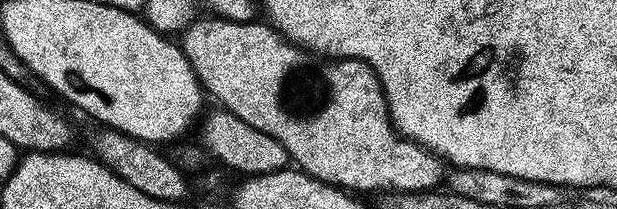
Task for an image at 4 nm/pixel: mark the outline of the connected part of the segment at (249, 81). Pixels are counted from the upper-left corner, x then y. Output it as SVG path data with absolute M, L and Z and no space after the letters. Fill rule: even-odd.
M205 16L189 25L180 37L180 46L183 53L187 57L187 61L191 65L196 77L199 79L204 91L212 98L217 100L216 103L227 109L242 119L244 123L248 123L255 130L263 131L274 139L278 139L287 149L289 158L293 164L305 173L328 185L335 185L337 188L347 189L356 193L362 191L374 191L380 193L383 191L391 192L429 192L435 190L445 180L446 167L443 160L436 154L429 152L428 149L422 148L421 145L406 137L401 137L394 129L391 117L388 111L388 101L385 99L384 89L381 86L380 79L372 68L365 62L354 60L352 58L333 58L323 59L308 50L300 48L299 45L293 44L286 40L276 29L272 28L267 22L261 21L228 21L224 18L214 18L213 16Z

